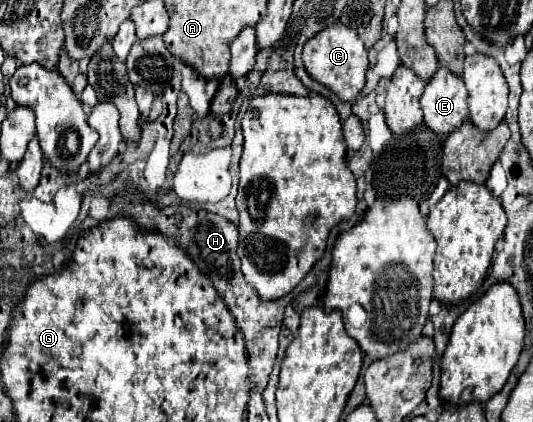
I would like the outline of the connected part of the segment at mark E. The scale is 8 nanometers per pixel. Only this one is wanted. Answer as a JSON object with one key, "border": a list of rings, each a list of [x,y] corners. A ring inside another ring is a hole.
{"border":[[[446,67],[436,71],[436,77],[426,85],[420,107],[424,123],[438,135],[448,135],[468,117],[468,97],[462,79],[454,77]]]}

